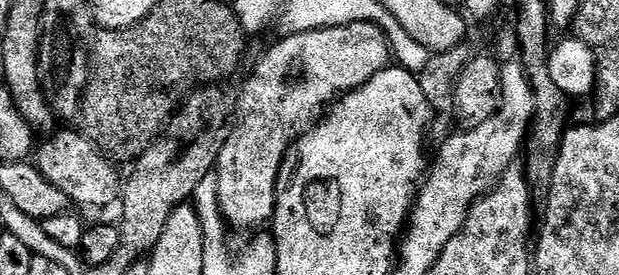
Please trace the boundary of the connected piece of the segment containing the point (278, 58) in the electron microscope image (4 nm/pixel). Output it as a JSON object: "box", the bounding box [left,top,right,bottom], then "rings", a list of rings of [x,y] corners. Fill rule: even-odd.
{"box":[217,21,391,230],"rings":[[[356,21],[350,25],[289,33],[262,55],[261,62],[245,81],[245,90],[240,90],[235,120],[224,134],[221,148],[217,150],[217,202],[222,217],[232,228],[234,225],[237,229],[256,230],[261,227],[256,225],[261,225],[264,221],[265,224],[272,222],[273,208],[277,202],[277,183],[283,173],[281,164],[285,161],[285,152],[288,149],[290,152],[295,138],[310,128],[338,97],[368,81],[380,69],[386,68],[390,61],[391,42],[385,30],[372,21]]]}

